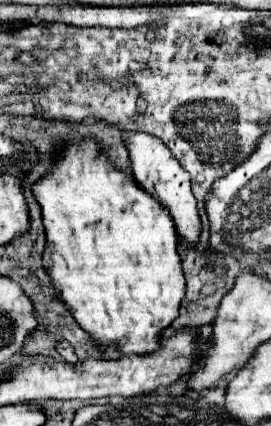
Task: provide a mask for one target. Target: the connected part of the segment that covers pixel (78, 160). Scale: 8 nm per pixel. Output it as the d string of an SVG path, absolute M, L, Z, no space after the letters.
M93 136L71 138L63 148L59 148L53 158L51 168L47 170L47 174L43 178L39 178L31 186L31 192L41 206L41 220L43 220L43 228L45 228L45 236L47 236L45 252L43 252L43 268L49 274L53 288L57 286L59 300L69 308L69 312L79 322L79 326L83 330L87 330L95 342L101 344L101 352L105 358L111 358L117 354L147 354L151 350L157 350L161 332L179 316L179 304L185 296L185 278L181 272L181 258L177 254L177 232L175 232L175 224L173 224L173 218L167 212L167 208L163 208L163 204L155 196L151 196L147 190L143 190L141 184L131 174L119 170L111 162L111 158L109 158L107 150L101 146L101 142Z

